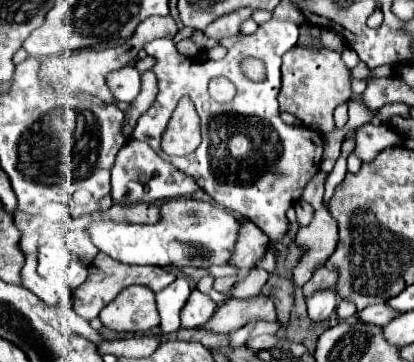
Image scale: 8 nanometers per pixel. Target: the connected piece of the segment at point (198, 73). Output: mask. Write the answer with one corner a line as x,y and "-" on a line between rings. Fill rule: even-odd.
270,19
268,23
260,25
258,31
254,35
244,37
244,41
236,43
232,49
228,49
228,55
220,61
196,61
190,57
184,57
178,53
174,42
170,39
156,39
146,44
146,53
154,59
154,75
158,79
158,95
156,101
152,103
152,107
138,119
136,129
134,129
134,139
138,141
146,141
156,153
160,153
160,157
164,157
166,161
170,161
176,169
182,169
184,173
190,173
198,185
222,207
240,213
242,217
248,217
250,221
254,221
262,231
266,231
266,235
272,241
280,241
286,233
288,233
288,217
286,211
300,199
302,195
302,185
306,187
308,181
320,171
320,157
322,157
322,135
318,131
306,129
306,127
292,127
286,125
280,119
280,111
278,111
278,91
280,91
280,65
282,65
282,55
292,49
298,41
298,25
292,21
278,21
278,19
-
244,59
260,59
266,67
266,77
260,83
250,81
244,71
242,71
242,61
-
210,75
222,75
228,77
230,81
236,81
236,97
230,103
218,103
208,95
208,83
210,83
-
182,97
190,97
192,103
196,105
196,113
200,115
200,127
202,127
202,143
198,145
196,151
192,151
186,157
170,157
162,151
160,147
160,139
164,135
164,127
168,125
172,111
176,109
178,101

